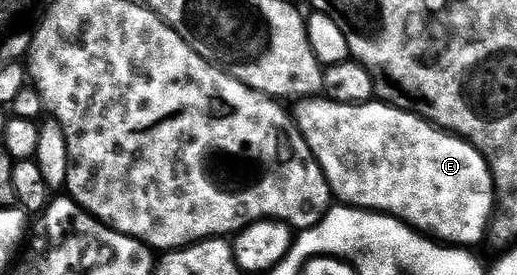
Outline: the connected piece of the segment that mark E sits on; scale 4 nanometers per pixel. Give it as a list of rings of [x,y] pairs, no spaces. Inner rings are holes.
[[[303,99],[293,109],[293,120],[298,125],[301,135],[309,143],[311,153],[317,159],[317,163],[323,168],[325,179],[331,185],[331,192],[340,202],[348,206],[385,213],[388,217],[397,217],[410,225],[412,229],[452,247],[475,247],[479,240],[486,238],[489,233],[491,218],[495,212],[495,183],[491,180],[491,168],[487,166],[487,159],[482,153],[478,153],[471,144],[461,137],[450,133],[444,133],[442,129],[436,129],[430,121],[424,121],[418,113],[406,113],[403,109],[396,109],[394,105],[386,103],[368,103],[365,105],[342,105],[336,101],[326,99]]]

